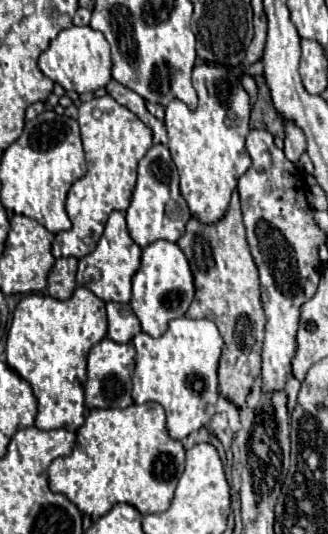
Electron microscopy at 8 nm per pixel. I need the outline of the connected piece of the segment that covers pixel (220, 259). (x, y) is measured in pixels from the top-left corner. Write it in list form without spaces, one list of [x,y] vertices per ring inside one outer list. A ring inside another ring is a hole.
[[[234,190],[228,212],[222,220],[214,224],[204,224],[192,216],[186,224],[184,236],[178,240],[178,246],[190,262],[196,284],[196,300],[190,304],[186,316],[208,318],[218,326],[224,338],[224,350],[218,370],[220,394],[242,408],[246,396],[252,390],[252,382],[256,380],[256,376],[260,376],[260,354],[266,316],[260,302],[258,268],[246,242],[238,192]]]

